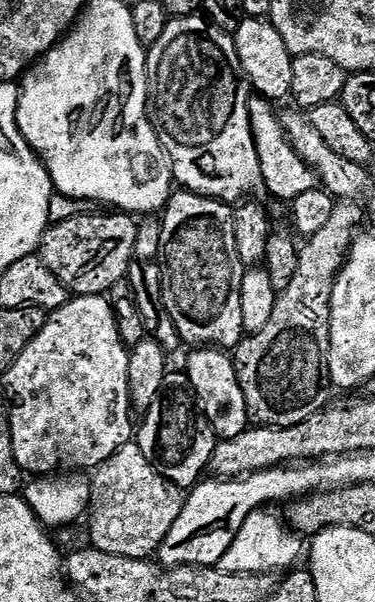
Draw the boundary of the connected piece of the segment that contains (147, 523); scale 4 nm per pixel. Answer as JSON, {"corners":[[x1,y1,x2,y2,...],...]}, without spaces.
{"corners":[[135,467,133,471,135,481,129,487,123,487,121,481,103,481,105,477,98,477,103,487,97,487,97,497,109,497,111,501,89,501,89,517,91,515,91,541,90,546,105,553,119,554,121,557,146,560,158,552,165,541,173,521,177,521,181,506,181,495,163,475,152,467]]}

